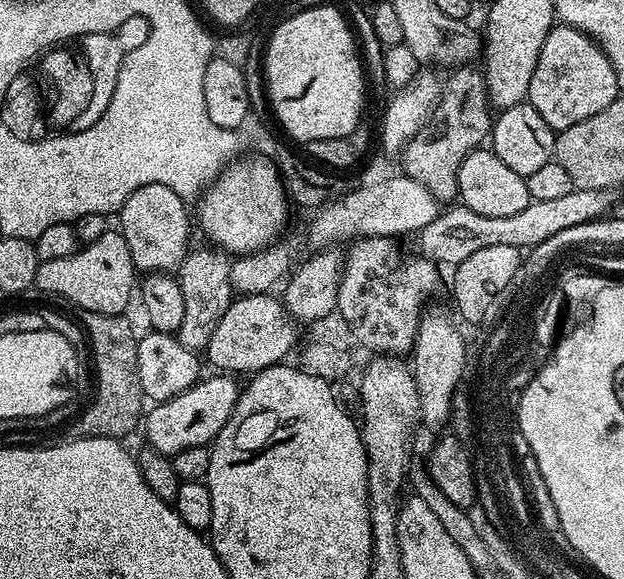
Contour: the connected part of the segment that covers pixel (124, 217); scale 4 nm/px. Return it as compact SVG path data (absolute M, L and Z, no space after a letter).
M148 184L139 186L131 198L122 206L119 213L121 237L127 242L127 250L131 250L133 267L145 274L164 272L173 274L180 269L188 254L189 224L191 228L191 212L187 209L187 202L171 186Z

